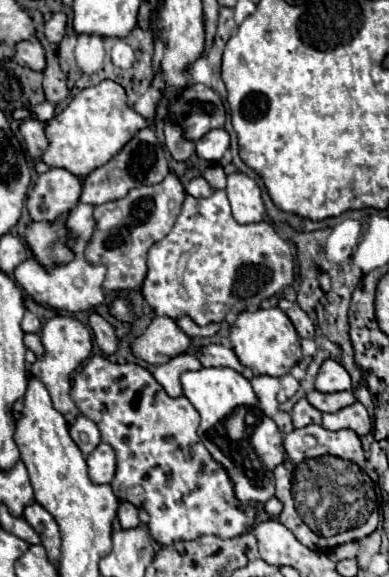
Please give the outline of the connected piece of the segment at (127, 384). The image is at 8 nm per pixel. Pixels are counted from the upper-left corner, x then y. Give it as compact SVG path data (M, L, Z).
M92 356L74 376L70 398L74 400L78 412L98 426L100 440L110 444L116 452L116 476L110 482L112 490L120 500L128 500L150 514L148 532L160 546L184 540L188 542L208 534L228 540L254 532L256 504L236 498L228 472L212 458L196 434L200 416L186 396L170 398L154 376L138 364L116 364L106 356Z

